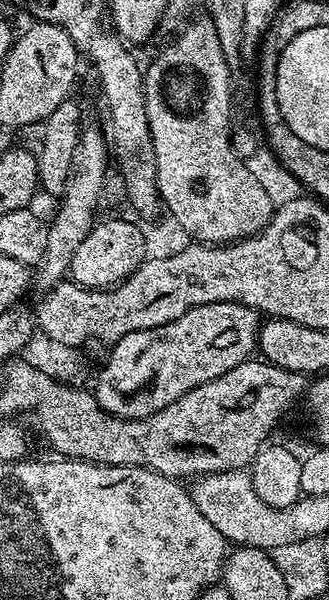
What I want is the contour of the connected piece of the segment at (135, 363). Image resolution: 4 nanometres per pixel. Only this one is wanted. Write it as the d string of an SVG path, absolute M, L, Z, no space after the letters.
M212 302L196 306L180 314L180 318L164 322L164 326L124 334L124 338L117 340L109 349L110 357L98 372L98 381L92 385L93 394L98 399L100 407L113 416L139 420L156 414L164 410L164 406L176 402L176 398L180 398L188 390L204 382L212 382L212 378L228 374L232 366L240 366L245 360L251 359L258 346L259 327L260 313L255 308L236 302Z

